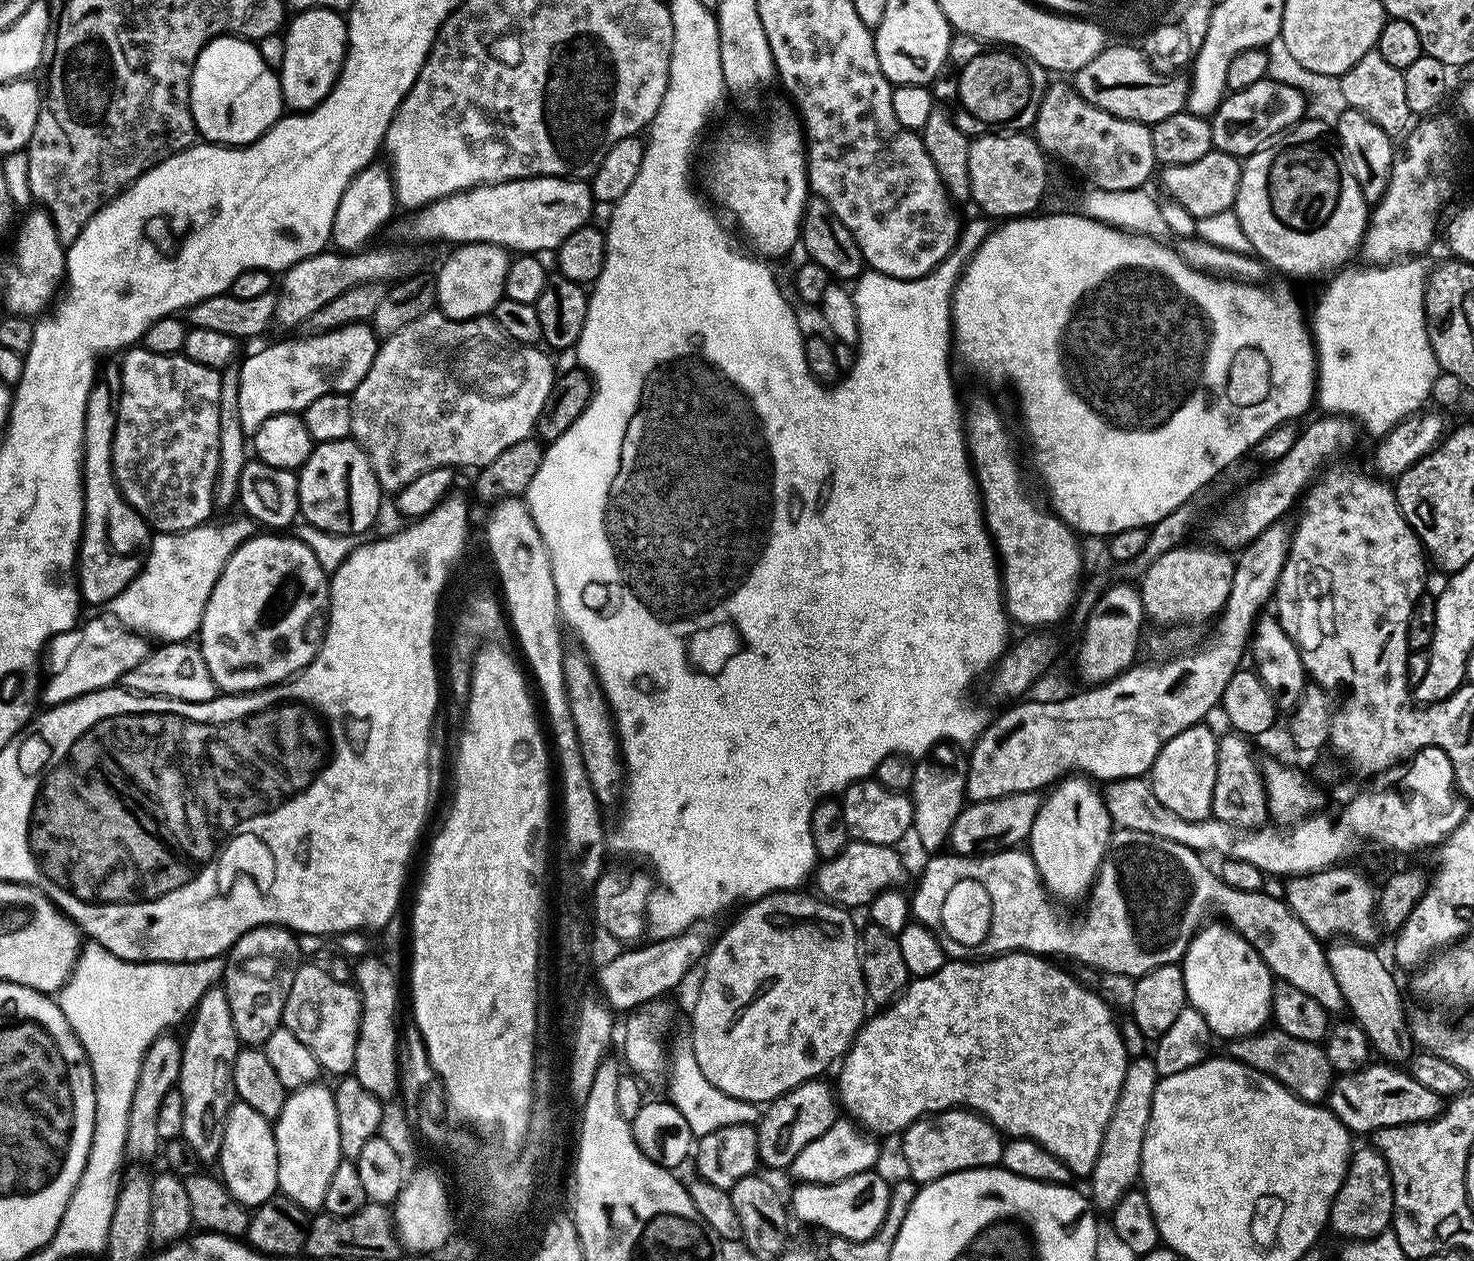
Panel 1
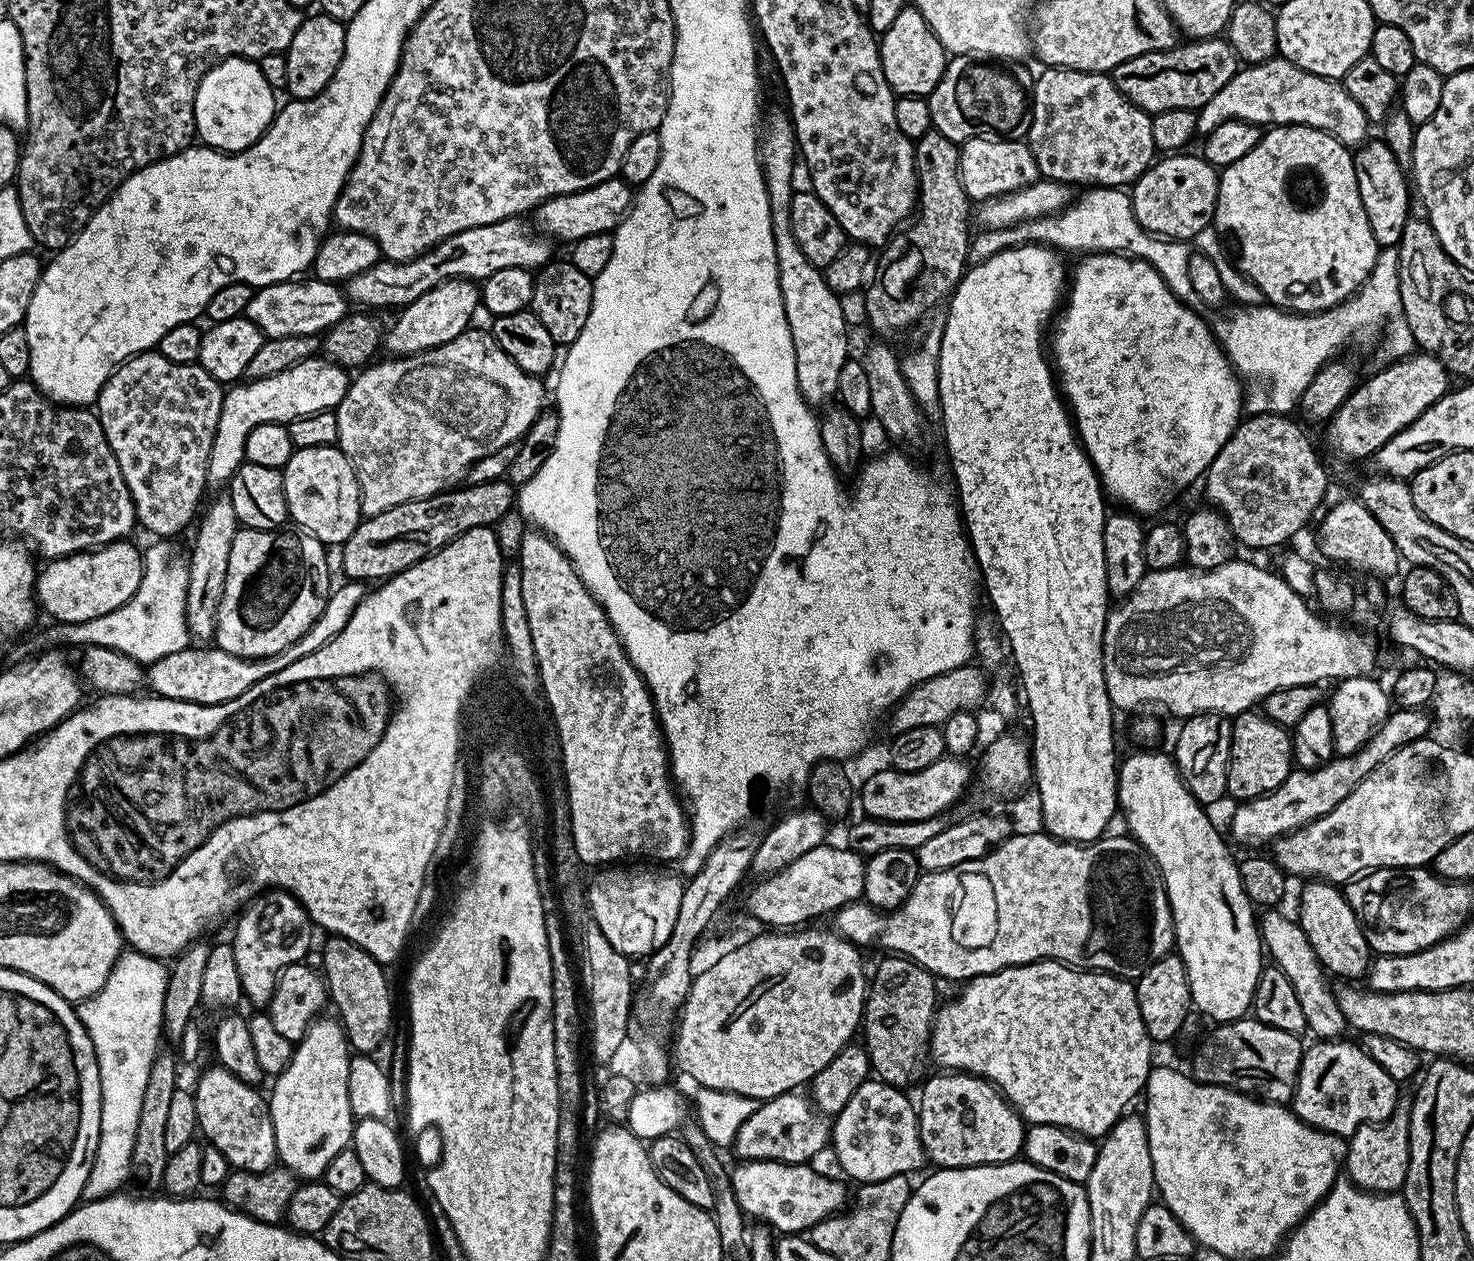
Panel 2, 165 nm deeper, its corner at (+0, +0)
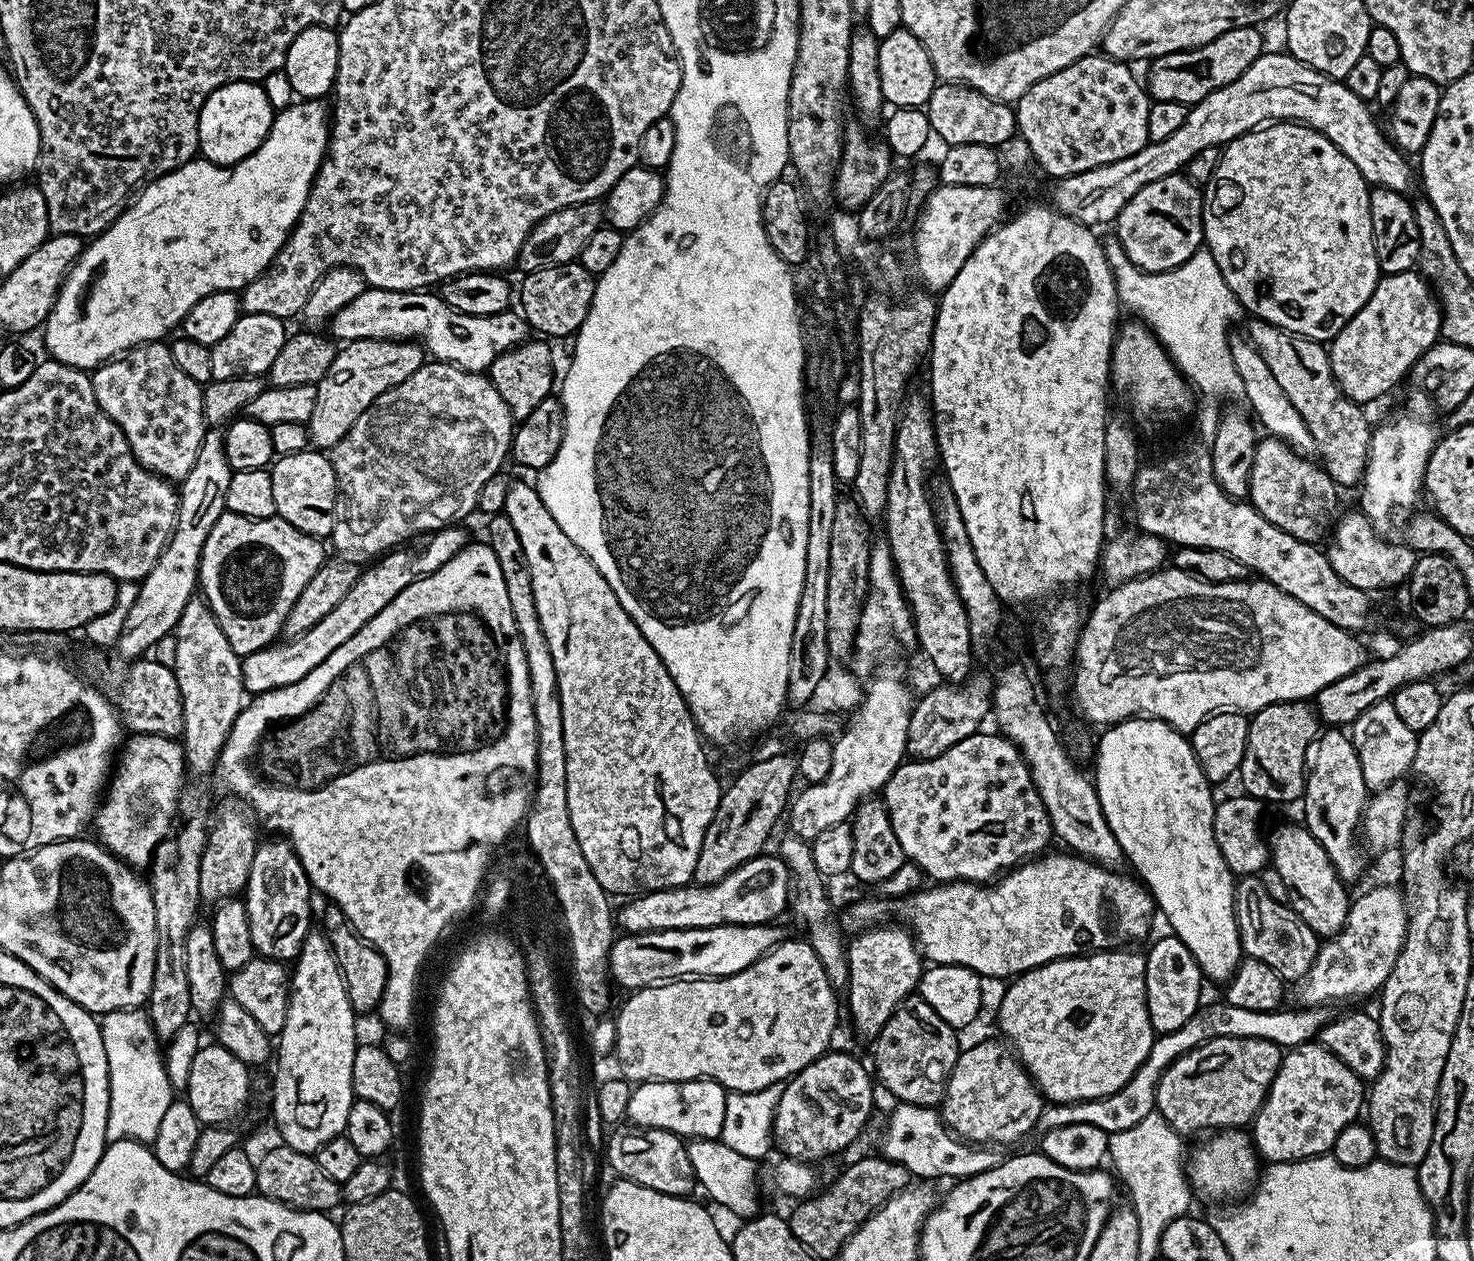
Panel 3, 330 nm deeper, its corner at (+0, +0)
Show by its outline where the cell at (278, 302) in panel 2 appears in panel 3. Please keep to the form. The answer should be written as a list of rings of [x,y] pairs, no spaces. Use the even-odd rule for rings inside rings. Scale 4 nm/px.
[[[365,287],[354,302],[342,306],[330,321],[331,335],[337,341],[411,340],[419,342],[433,361],[457,364],[468,372],[484,372],[501,356],[529,339],[530,329],[519,311],[509,310],[493,316],[462,314],[432,290],[395,292]]]

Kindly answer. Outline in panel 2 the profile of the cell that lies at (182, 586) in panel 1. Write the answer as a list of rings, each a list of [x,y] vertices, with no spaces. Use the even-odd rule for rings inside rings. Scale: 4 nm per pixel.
[[[155,541],[148,550],[145,549],[144,574],[138,590],[129,602],[118,610],[103,615],[102,618],[88,619],[80,623],[62,623],[53,621],[42,630],[33,631],[23,637],[11,652],[13,663],[24,662],[51,650],[64,646],[93,646],[114,649],[128,657],[134,658],[142,665],[152,664],[167,654],[191,645],[191,634],[187,626],[186,600],[189,580],[188,563],[185,557],[172,554],[171,541]]]

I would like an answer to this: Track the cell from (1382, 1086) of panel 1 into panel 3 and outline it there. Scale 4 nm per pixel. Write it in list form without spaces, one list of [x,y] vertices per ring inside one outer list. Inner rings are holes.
[[[1319,1042],[1300,1044],[1297,1048],[1285,1051],[1280,1061],[1280,1069],[1270,1086],[1264,1104],[1258,1110],[1250,1125],[1252,1143],[1265,1161],[1285,1164],[1291,1160],[1305,1160],[1311,1156],[1331,1153],[1336,1146],[1340,1132],[1347,1124],[1357,1123],[1359,1114],[1366,1104],[1366,1084],[1342,1062],[1330,1054]]]

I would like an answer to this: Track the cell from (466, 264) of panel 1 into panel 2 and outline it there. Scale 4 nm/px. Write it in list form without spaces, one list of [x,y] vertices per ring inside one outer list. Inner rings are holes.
[[[447,280],[442,282],[434,286],[434,290],[426,290],[422,298],[399,309],[397,316],[400,317],[385,331],[382,341],[383,351],[393,357],[415,356],[418,352],[442,346],[458,338],[458,334],[468,331],[473,323],[472,315],[475,314],[476,308],[478,312],[480,307],[480,289],[473,281]]]

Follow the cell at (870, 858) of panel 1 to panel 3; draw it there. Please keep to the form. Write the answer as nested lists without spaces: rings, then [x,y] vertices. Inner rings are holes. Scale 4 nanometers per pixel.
[[[761,854],[708,887],[691,884],[631,897],[621,909],[617,909],[616,924],[629,935],[662,930],[708,929],[723,924],[768,924],[776,920],[775,916],[782,915],[784,908],[786,912],[793,891],[792,877],[779,855]]]

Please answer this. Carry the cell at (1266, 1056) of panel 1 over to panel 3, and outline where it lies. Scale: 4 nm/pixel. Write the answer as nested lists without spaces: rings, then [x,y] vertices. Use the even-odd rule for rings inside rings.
[[[1214,1038],[1210,1042],[1203,1044],[1201,1048],[1195,1048],[1193,1052],[1188,1052],[1185,1056],[1179,1056],[1179,1058],[1164,1071],[1162,1078],[1158,1082],[1155,1111],[1160,1112],[1173,1130],[1178,1132],[1180,1136],[1184,1138],[1194,1135],[1195,1132],[1205,1131],[1204,1133],[1207,1133],[1209,1130],[1223,1130],[1226,1128],[1243,1129],[1245,1126],[1251,1125],[1258,1114],[1258,1110],[1263,1106],[1264,1099],[1267,1098],[1270,1086],[1274,1082],[1274,1078],[1280,1069],[1281,1059],[1282,1049],[1269,1040],[1259,1040],[1258,1038]]]

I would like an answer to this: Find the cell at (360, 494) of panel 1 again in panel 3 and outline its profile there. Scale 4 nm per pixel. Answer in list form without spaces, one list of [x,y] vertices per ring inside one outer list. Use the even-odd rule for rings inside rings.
[[[305,450],[279,457],[270,471],[274,482],[276,515],[308,536],[331,537],[338,519],[338,485],[331,459],[323,451]]]

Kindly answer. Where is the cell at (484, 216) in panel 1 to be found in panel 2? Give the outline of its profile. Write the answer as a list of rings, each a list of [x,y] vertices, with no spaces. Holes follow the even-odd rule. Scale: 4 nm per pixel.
[[[613,178],[581,192],[571,192],[565,196],[555,196],[545,200],[539,208],[535,209],[534,224],[543,235],[549,238],[571,242],[578,238],[586,238],[586,234],[612,232],[618,227],[633,203],[634,192],[630,185],[622,178]]]

